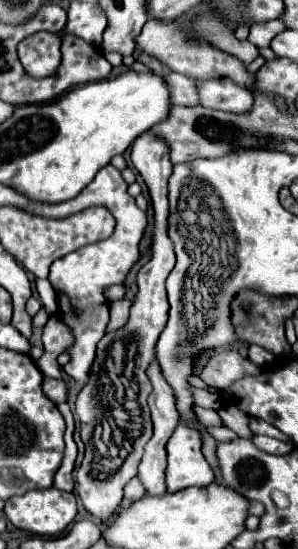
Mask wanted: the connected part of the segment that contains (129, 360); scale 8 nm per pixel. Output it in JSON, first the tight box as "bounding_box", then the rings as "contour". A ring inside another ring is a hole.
{"bounding_box":[76,132,174,522],"contour":[[[146,132],[144,136],[140,136],[134,144],[132,144],[132,164],[134,168],[140,172],[140,176],[144,178],[148,192],[150,192],[150,200],[154,206],[154,232],[152,232],[152,260],[148,260],[136,276],[136,284],[138,284],[138,294],[136,300],[130,308],[130,320],[124,328],[110,332],[102,338],[100,346],[98,346],[98,356],[96,356],[96,364],[92,366],[92,376],[90,382],[80,390],[78,400],[76,400],[76,414],[80,418],[80,436],[82,442],[86,444],[86,452],[84,452],[84,460],[82,466],[76,474],[78,478],[78,496],[82,500],[82,506],[96,518],[100,518],[102,522],[108,522],[110,518],[116,516],[120,504],[122,504],[122,496],[124,496],[124,486],[138,474],[138,464],[142,460],[144,454],[144,444],[152,438],[152,424],[150,424],[150,410],[146,404],[148,394],[152,392],[152,384],[146,376],[146,366],[154,360],[154,346],[158,342],[158,336],[168,320],[168,302],[166,302],[166,278],[170,274],[170,270],[174,268],[174,248],[172,248],[172,240],[168,236],[168,176],[172,172],[172,162],[168,156],[168,150],[164,148],[164,144],[160,144],[160,140],[156,140],[150,132]],[[128,386],[136,386],[140,388],[140,392],[136,392],[134,400],[128,400],[126,388]]]}

